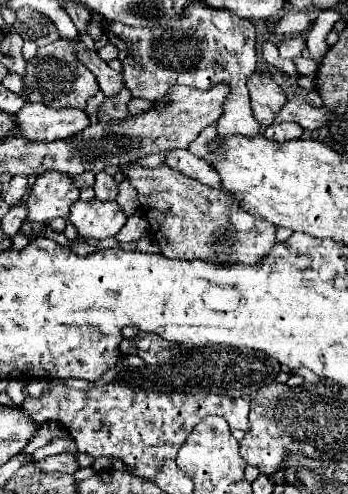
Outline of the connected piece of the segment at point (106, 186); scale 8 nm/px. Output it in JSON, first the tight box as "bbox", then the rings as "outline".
{"bbox":[93,172,119,202],"outline":[[[99,172],[97,174],[95,184],[93,184],[93,190],[95,190],[95,198],[97,200],[103,200],[103,202],[111,202],[119,194],[119,186],[117,186],[115,178],[109,176],[109,174],[105,174],[105,172]]]}

